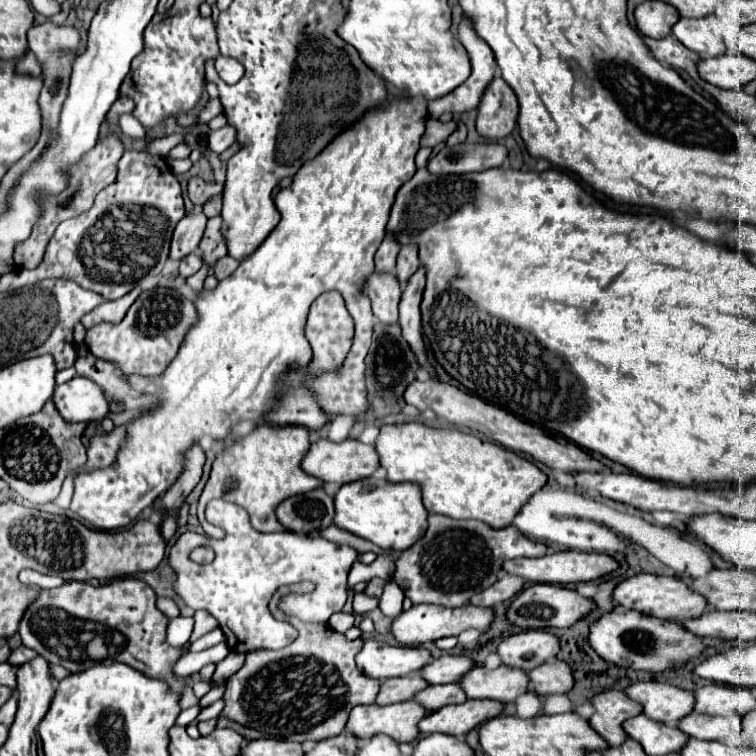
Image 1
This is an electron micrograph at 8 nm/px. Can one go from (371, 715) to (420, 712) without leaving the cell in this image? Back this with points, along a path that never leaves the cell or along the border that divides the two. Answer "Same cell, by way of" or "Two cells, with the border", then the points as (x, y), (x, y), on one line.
Same cell, by way of (396, 716)

